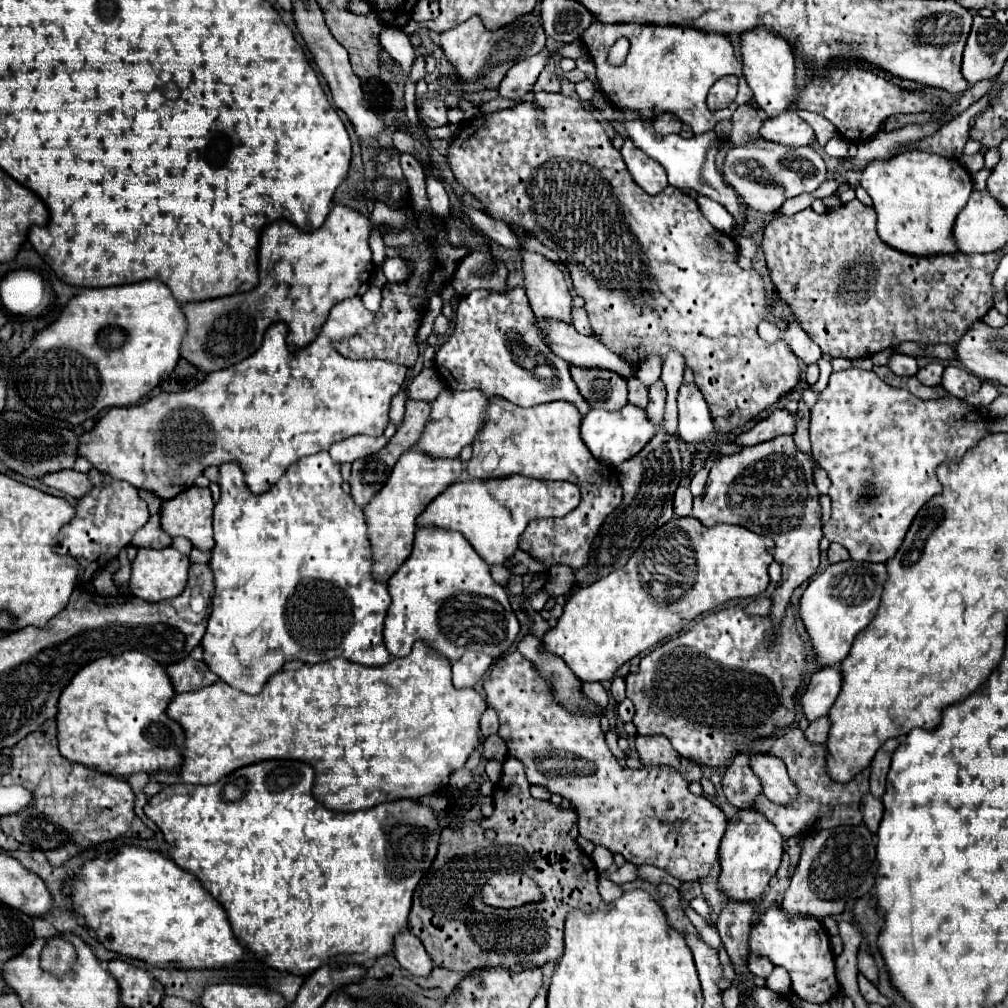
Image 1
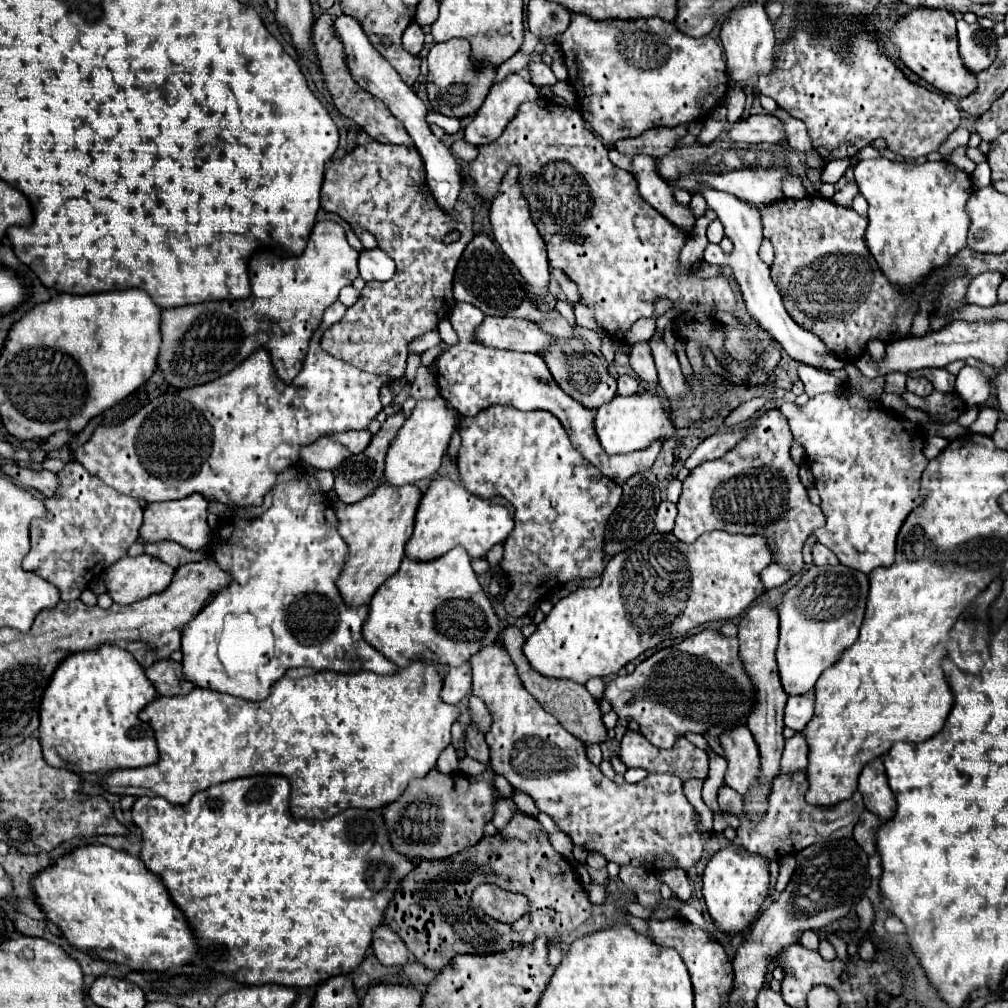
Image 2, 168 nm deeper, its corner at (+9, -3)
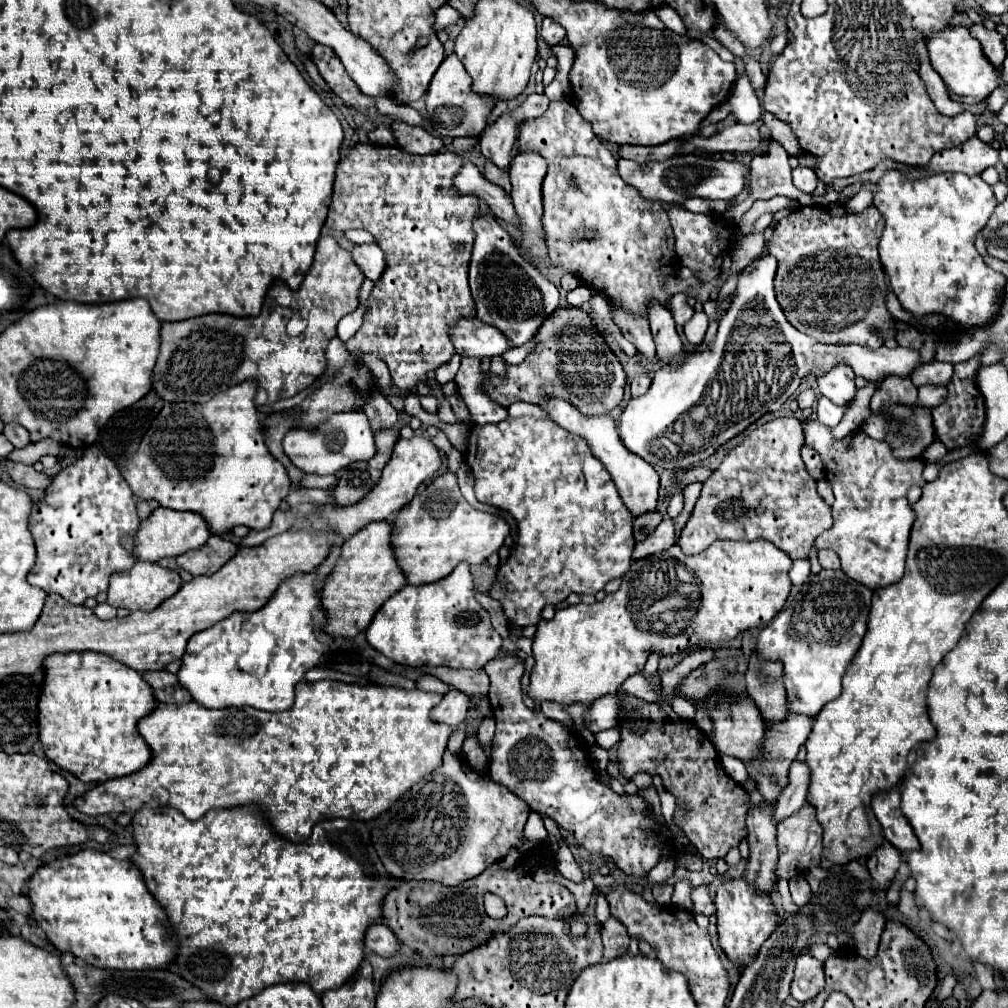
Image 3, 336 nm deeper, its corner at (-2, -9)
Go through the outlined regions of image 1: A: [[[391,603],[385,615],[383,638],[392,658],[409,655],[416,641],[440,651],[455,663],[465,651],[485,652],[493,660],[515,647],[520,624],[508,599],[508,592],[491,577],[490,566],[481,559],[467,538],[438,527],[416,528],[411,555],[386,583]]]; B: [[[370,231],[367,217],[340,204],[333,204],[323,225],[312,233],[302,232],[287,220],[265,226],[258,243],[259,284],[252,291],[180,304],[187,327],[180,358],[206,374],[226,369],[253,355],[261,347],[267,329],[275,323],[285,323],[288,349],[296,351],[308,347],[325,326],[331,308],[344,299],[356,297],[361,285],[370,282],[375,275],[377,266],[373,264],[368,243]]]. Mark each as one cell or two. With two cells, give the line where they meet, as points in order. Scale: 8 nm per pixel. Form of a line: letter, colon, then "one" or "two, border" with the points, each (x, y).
A: one
B: one

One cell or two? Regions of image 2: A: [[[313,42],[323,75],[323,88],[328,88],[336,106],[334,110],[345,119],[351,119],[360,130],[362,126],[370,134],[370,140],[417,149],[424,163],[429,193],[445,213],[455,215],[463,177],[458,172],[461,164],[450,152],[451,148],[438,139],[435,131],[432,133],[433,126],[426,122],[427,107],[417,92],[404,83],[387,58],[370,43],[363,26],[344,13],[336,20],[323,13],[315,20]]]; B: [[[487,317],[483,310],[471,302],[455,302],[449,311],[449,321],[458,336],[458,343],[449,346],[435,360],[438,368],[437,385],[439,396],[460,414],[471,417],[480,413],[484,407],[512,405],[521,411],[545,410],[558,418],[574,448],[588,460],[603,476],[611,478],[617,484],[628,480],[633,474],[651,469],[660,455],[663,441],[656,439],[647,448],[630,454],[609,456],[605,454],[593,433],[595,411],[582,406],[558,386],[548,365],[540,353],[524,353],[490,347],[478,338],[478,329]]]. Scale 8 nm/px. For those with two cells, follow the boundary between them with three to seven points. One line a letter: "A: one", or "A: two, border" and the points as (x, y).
A: two, border (334, 20), (333, 29), (343, 44), (352, 77), (402, 122), (415, 148)
B: one

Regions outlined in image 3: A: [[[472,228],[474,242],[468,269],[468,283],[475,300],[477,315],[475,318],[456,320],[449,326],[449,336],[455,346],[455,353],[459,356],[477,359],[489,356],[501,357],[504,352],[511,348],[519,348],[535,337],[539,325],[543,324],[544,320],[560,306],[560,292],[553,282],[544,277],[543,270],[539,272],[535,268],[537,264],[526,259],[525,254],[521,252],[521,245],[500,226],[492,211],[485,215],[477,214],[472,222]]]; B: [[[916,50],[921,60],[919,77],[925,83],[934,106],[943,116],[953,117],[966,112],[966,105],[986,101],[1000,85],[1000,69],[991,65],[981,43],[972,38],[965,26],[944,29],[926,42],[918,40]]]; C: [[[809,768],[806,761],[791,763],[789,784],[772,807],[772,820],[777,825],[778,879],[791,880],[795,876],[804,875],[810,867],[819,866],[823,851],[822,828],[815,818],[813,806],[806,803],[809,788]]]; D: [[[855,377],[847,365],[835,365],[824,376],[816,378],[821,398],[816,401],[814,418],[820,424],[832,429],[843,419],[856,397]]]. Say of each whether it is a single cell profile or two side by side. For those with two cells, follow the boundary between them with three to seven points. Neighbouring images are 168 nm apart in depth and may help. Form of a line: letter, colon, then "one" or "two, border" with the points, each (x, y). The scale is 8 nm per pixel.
A: two, border (476, 316), (478, 319), (495, 327), (509, 341), (512, 347)
B: two, border (925, 42), (930, 66), (942, 80), (946, 92), (952, 99), (965, 105)
C: two, border (805, 802), (792, 815), (783, 819), (777, 825)
D: two, border (821, 396), (824, 395), (833, 403), (847, 407)

